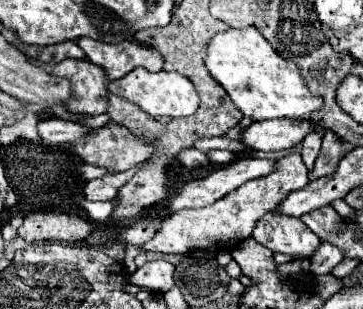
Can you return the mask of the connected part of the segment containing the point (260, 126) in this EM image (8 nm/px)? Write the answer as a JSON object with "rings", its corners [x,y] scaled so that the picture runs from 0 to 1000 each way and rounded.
{"rings":[[[736,385],[697,392],[664,424],[664,463],[702,489],[769,489],[802,482],[857,424],[851,392],[802,392],[802,385]]]}

